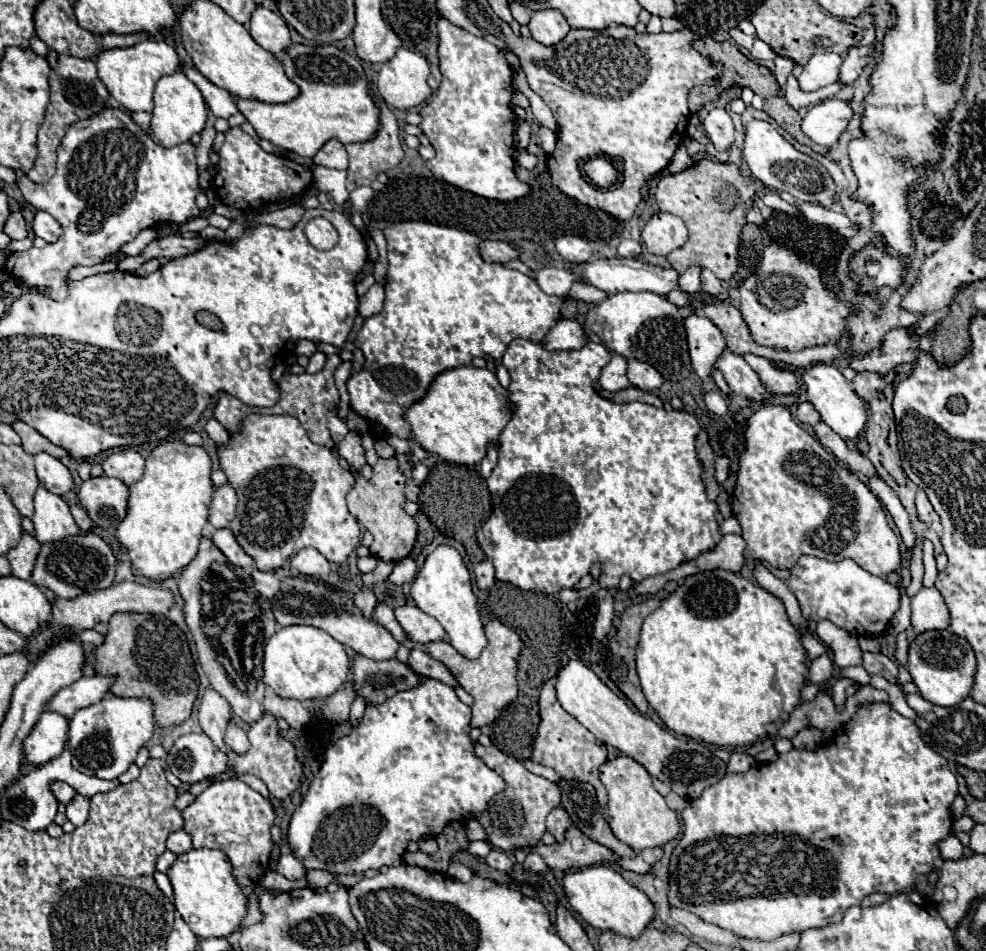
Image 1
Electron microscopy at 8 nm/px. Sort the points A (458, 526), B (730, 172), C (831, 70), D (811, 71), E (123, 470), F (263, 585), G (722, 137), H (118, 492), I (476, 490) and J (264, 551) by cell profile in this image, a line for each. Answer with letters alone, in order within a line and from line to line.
A I
B
C D
E
F
G
H
J

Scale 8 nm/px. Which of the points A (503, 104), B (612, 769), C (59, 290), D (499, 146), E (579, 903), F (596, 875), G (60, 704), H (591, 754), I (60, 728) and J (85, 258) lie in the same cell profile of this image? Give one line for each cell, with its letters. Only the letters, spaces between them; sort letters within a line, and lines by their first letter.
A D
B
C J
E F
G
H
I

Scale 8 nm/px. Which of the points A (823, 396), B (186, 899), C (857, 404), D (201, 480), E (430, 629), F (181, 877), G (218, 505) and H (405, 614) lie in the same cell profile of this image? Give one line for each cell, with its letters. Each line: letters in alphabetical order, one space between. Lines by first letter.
A C
B F
D
E H
G

